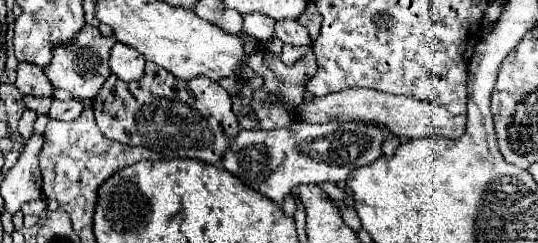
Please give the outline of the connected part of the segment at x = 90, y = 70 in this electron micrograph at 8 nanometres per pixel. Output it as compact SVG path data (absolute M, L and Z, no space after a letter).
M86 25L72 43L64 43L58 45L52 53L52 63L44 69L46 77L52 81L54 87L58 89L66 89L68 93L72 93L76 99L86 101L86 99L94 99L96 93L100 91L100 87L104 85L104 81L110 77L110 67L108 67L108 57L110 57L110 49L116 43L114 37L102 37L100 31L96 27Z

